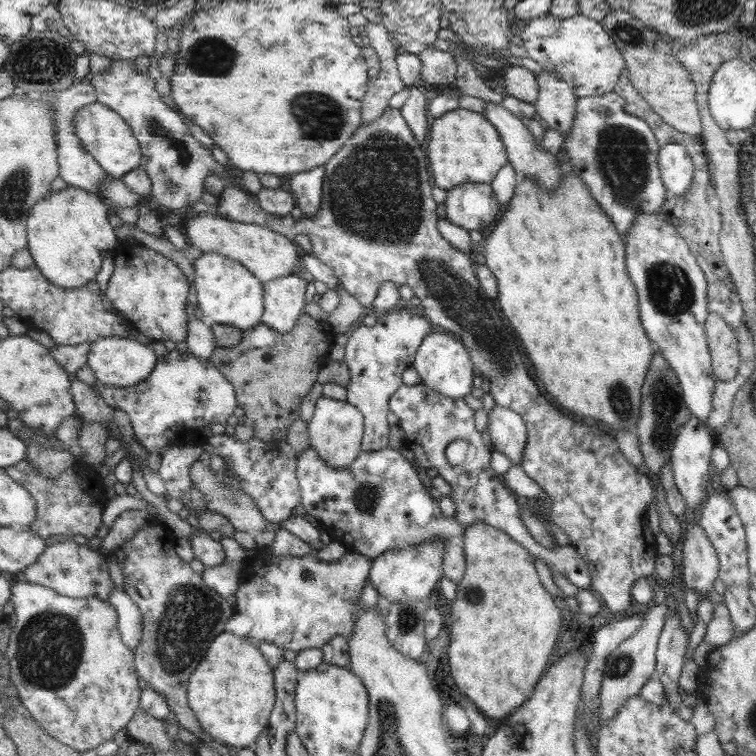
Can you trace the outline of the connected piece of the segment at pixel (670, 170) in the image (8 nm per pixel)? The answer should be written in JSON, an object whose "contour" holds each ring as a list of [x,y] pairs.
{"contour":[[[677,143],[662,144],[656,161],[663,186],[674,195],[683,194],[691,184],[694,169],[685,148]]]}

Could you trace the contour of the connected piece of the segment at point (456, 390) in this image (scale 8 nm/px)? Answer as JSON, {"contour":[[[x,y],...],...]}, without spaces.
{"contour":[[[435,330],[425,337],[413,366],[422,382],[429,385],[429,388],[436,389],[437,392],[444,393],[445,396],[460,399],[471,392],[473,366],[471,366],[470,358],[471,353],[461,341],[447,332]]]}

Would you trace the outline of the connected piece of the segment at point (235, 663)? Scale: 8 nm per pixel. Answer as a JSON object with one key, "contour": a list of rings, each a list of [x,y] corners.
{"contour":[[[222,632],[213,641],[209,656],[191,675],[188,690],[189,704],[209,736],[241,749],[255,745],[276,707],[274,668],[254,641],[232,632]]]}

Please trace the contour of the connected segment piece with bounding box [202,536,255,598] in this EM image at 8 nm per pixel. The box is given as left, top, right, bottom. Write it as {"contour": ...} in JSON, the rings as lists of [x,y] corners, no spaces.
{"contour":[[[221,536],[219,542],[221,542],[221,546],[225,550],[223,564],[206,567],[202,575],[205,584],[220,592],[225,598],[229,598],[229,596],[235,596],[238,591],[239,580],[241,580],[239,574],[241,574],[244,561],[255,550],[241,548],[234,538],[228,536]]]}

